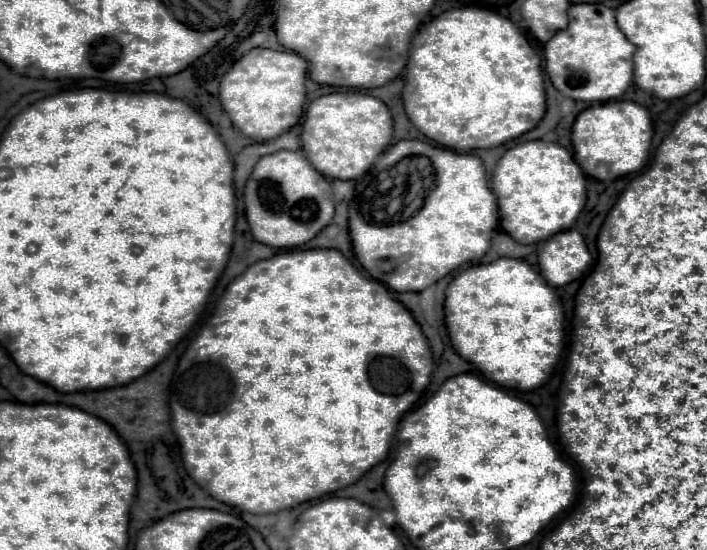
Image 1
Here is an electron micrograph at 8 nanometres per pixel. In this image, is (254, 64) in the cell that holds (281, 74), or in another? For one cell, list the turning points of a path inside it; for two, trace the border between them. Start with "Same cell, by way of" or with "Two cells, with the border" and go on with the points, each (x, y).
Same cell, by way of (267, 72)

